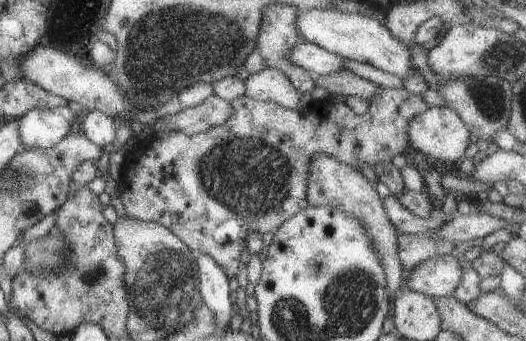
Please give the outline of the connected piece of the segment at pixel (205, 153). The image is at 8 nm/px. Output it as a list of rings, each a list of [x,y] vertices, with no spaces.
[[[380,88],[368,100],[367,110],[364,114],[357,115],[352,112],[345,103],[333,102],[324,104],[322,110],[310,110],[304,114],[299,114],[295,110],[285,109],[270,101],[259,101],[248,98],[246,95],[240,95],[230,102],[231,113],[225,118],[221,125],[208,127],[205,131],[193,135],[186,135],[178,130],[168,130],[156,138],[141,139],[140,142],[128,151],[123,162],[124,178],[120,180],[120,200],[122,200],[122,182],[124,182],[124,210],[129,217],[138,219],[142,222],[155,222],[164,228],[171,230],[190,250],[197,253],[207,254],[224,271],[224,274],[230,278],[238,274],[238,264],[240,264],[240,252],[246,247],[247,235],[251,232],[272,232],[277,229],[287,218],[296,214],[299,210],[307,207],[306,200],[306,179],[309,171],[309,164],[314,155],[332,155],[338,162],[348,164],[356,170],[359,170],[361,164],[377,164],[383,160],[390,160],[396,154],[403,154],[408,144],[407,124],[408,121],[418,113],[422,113],[428,107],[420,95],[408,93],[404,88]]]

